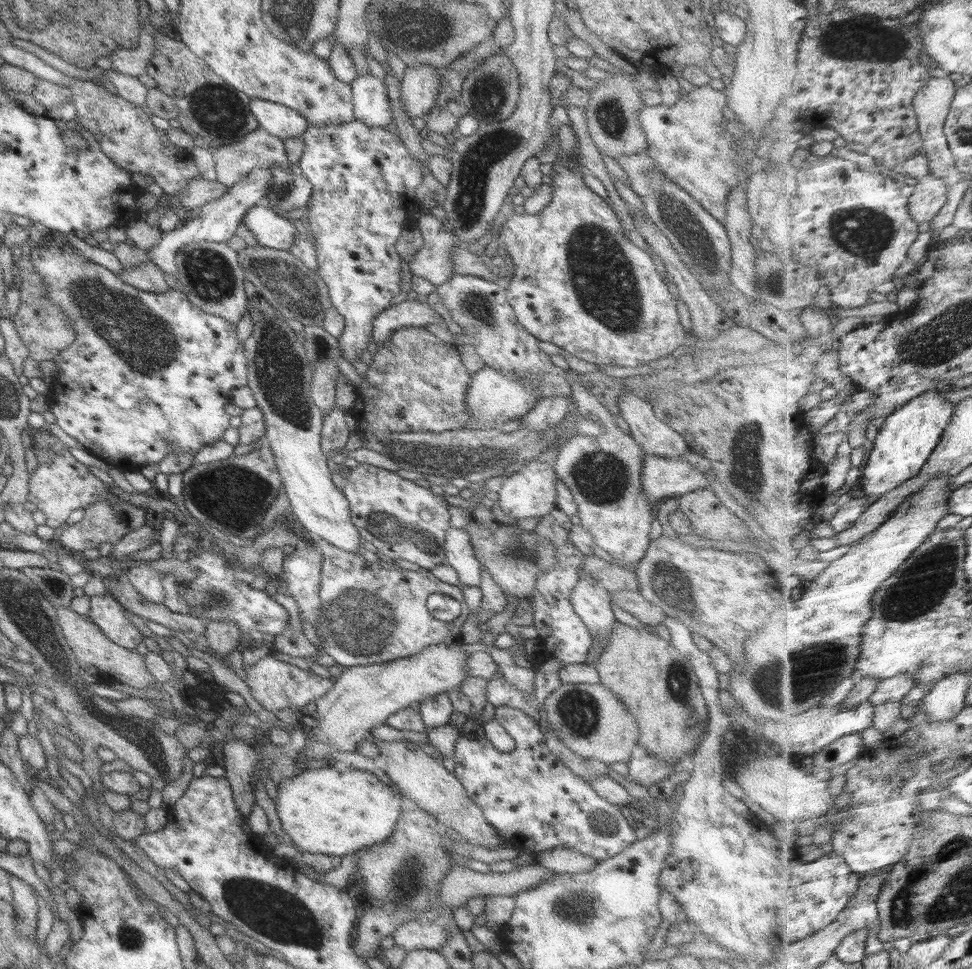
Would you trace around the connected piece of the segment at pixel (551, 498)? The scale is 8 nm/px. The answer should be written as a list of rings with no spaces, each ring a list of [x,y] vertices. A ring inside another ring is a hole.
[[[540,461],[527,462],[514,474],[503,477],[497,490],[496,504],[513,525],[528,518],[539,519],[555,509],[555,482],[557,478],[552,466]]]

